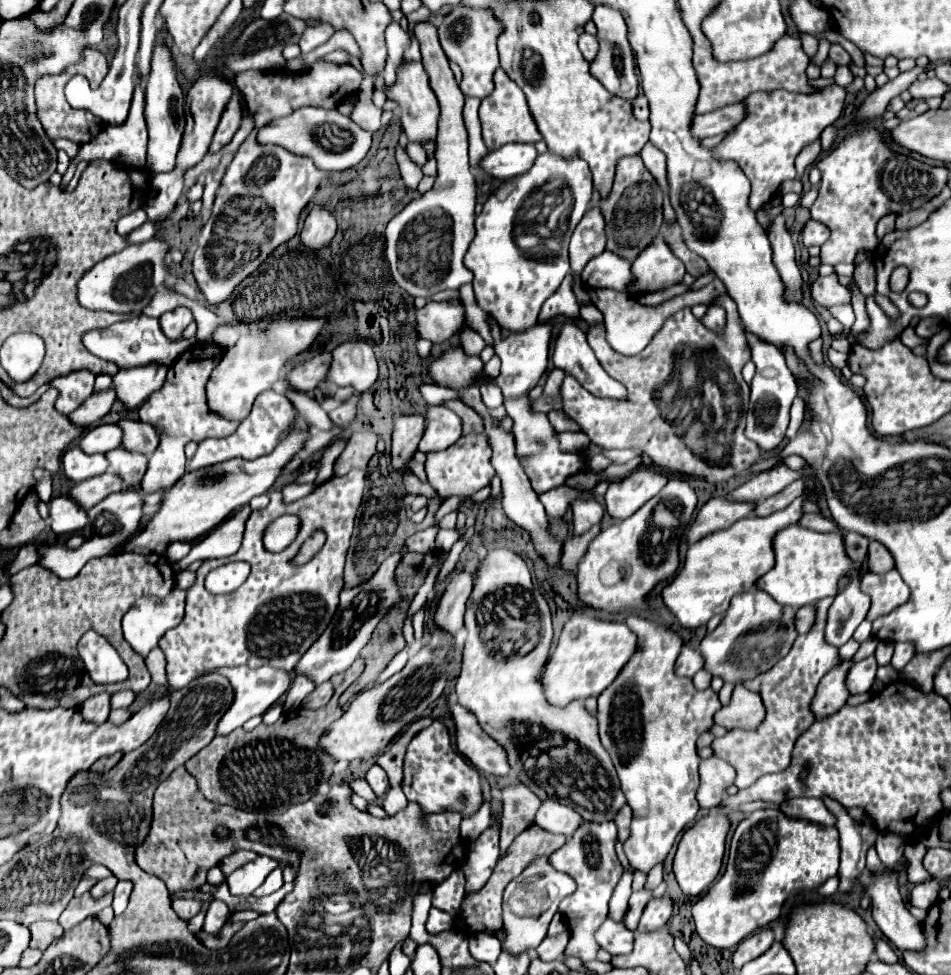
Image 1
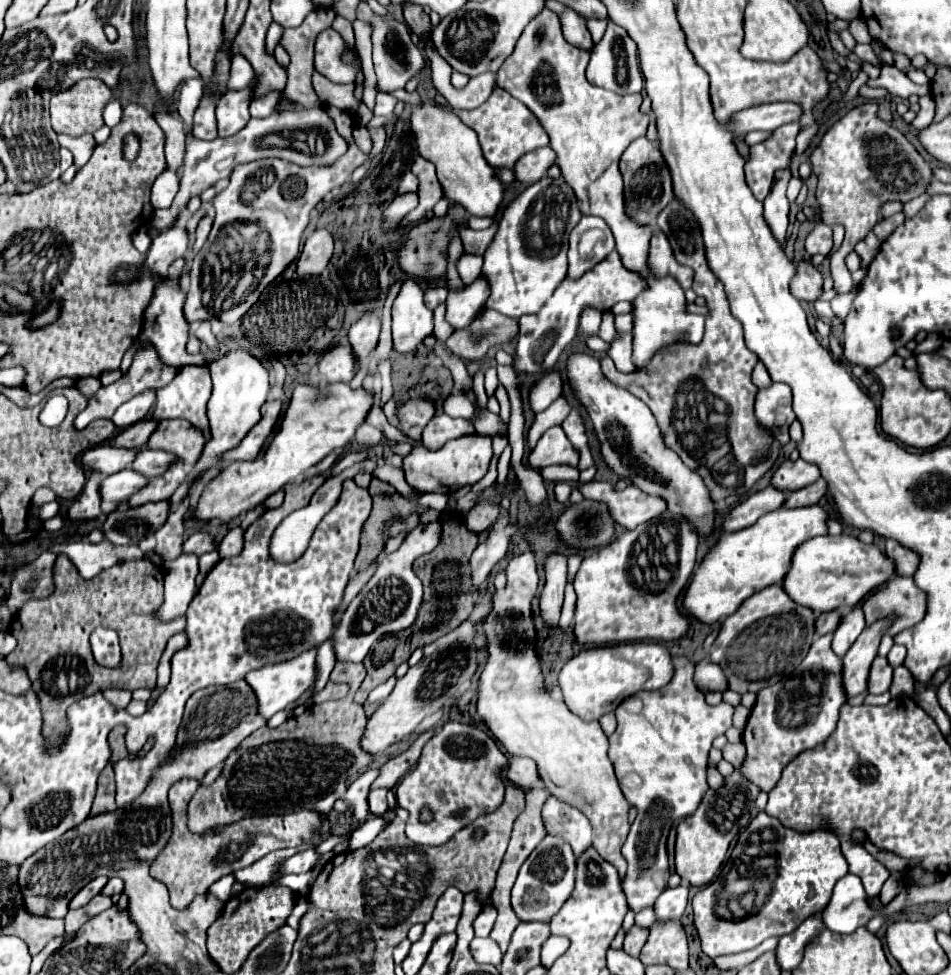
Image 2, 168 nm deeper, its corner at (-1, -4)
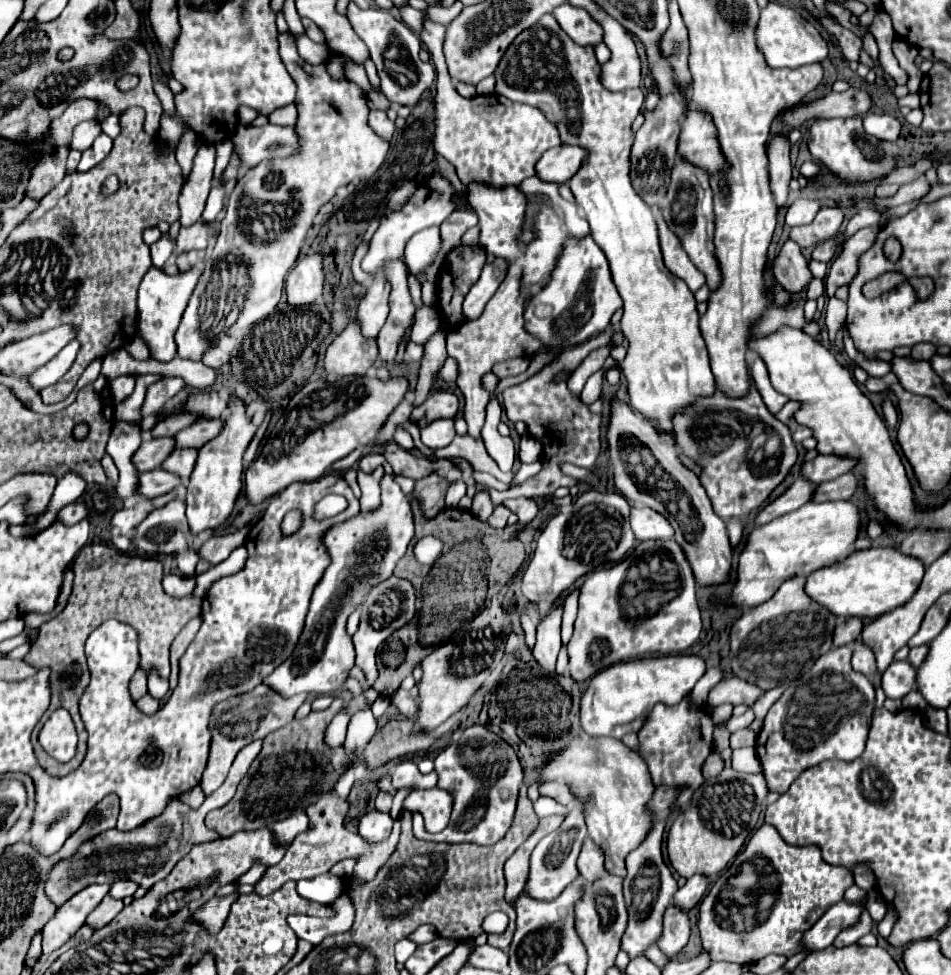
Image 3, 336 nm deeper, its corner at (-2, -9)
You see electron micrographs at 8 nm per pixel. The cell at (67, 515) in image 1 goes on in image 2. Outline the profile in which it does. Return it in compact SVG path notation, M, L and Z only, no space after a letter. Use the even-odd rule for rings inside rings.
M93 471L87 479L87 485L85 489L81 491L81 495L71 503L71 507L67 509L67 515L69 519L97 519L103 509L101 509L101 481L105 479L107 475L99 473L99 471Z

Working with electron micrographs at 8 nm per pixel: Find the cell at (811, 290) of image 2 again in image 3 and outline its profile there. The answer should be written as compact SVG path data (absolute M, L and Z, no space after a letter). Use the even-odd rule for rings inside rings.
M788 240L782 246L782 252L774 260L774 276L792 294L800 294L808 288L814 276L808 268L808 260L802 256L800 246L796 242Z

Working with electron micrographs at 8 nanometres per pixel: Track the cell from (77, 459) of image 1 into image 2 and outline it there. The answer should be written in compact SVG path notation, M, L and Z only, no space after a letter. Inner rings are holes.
M103 443L101 447L85 451L85 455L81 455L81 463L91 471L105 471L105 475L113 475L125 467L131 467L139 451L141 449L125 449L115 447L111 443Z

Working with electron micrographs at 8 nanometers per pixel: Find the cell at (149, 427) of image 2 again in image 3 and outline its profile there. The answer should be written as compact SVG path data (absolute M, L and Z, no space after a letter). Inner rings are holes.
M174 414L174 416L166 416L162 418L152 430L150 434L152 436L174 436L178 430L186 428L188 424L194 422L194 416L190 414Z

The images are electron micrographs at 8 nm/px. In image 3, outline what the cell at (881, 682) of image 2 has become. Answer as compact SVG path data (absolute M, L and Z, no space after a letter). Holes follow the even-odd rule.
M894 660L884 670L884 674L880 678L880 686L888 698L900 700L904 694L908 694L910 690L916 688L914 676L916 676L916 670L908 662L896 662Z

